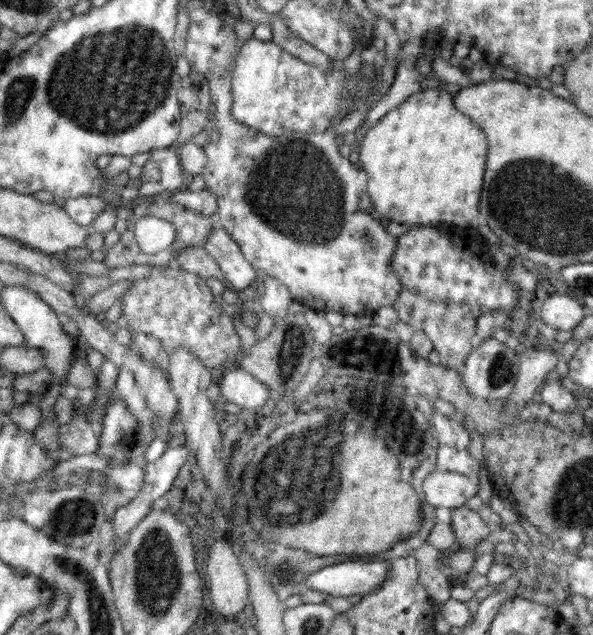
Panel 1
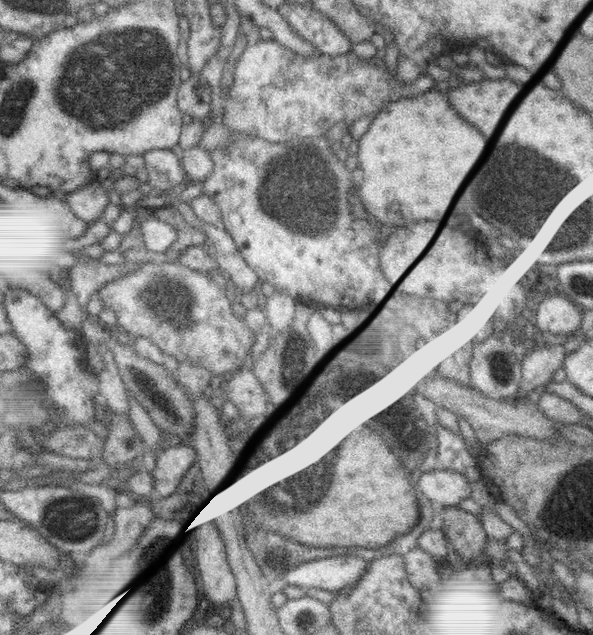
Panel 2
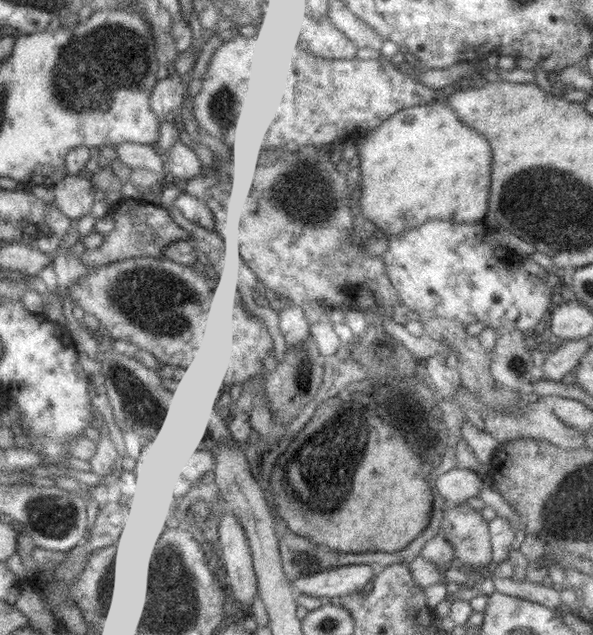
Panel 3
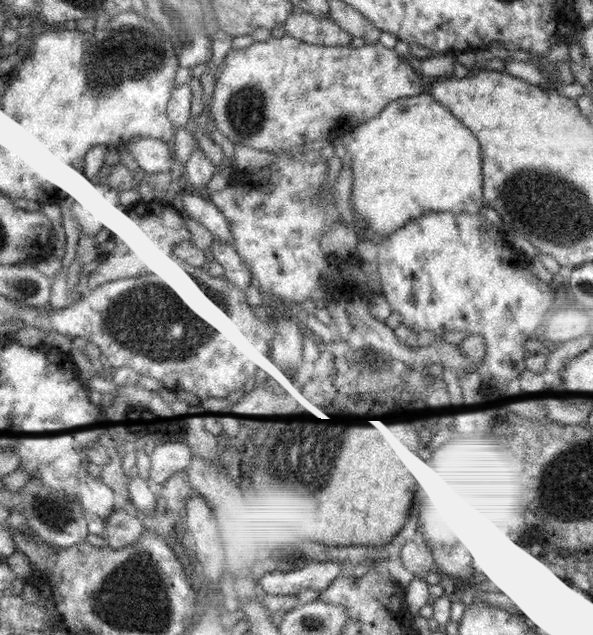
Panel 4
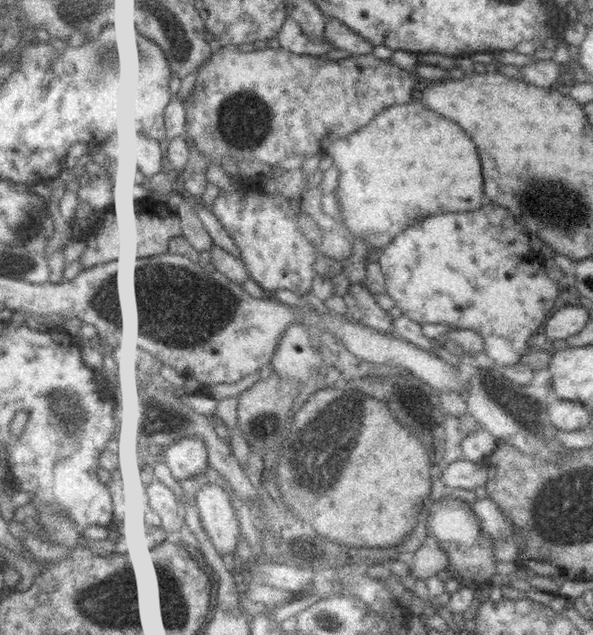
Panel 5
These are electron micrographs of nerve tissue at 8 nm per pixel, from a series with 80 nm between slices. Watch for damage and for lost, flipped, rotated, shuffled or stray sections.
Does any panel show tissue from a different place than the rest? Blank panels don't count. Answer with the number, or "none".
none

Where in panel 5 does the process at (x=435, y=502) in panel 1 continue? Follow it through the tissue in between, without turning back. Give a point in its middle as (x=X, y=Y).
(x=464, y=474)

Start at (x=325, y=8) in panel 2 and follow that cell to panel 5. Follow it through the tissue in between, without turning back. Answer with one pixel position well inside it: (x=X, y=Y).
(x=338, y=36)

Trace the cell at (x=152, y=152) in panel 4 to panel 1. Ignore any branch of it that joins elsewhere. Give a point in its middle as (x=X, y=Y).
(x=172, y=178)

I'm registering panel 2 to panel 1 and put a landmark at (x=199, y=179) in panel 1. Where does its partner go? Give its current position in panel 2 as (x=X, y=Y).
(x=203, y=181)

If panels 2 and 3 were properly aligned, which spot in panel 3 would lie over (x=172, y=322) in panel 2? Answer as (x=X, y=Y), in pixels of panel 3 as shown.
(x=157, y=319)

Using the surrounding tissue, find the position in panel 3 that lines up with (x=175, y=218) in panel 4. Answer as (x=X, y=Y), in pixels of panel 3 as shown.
(x=160, y=215)

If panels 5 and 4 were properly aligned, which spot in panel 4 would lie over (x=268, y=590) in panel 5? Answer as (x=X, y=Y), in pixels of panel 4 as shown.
(x=250, y=596)

